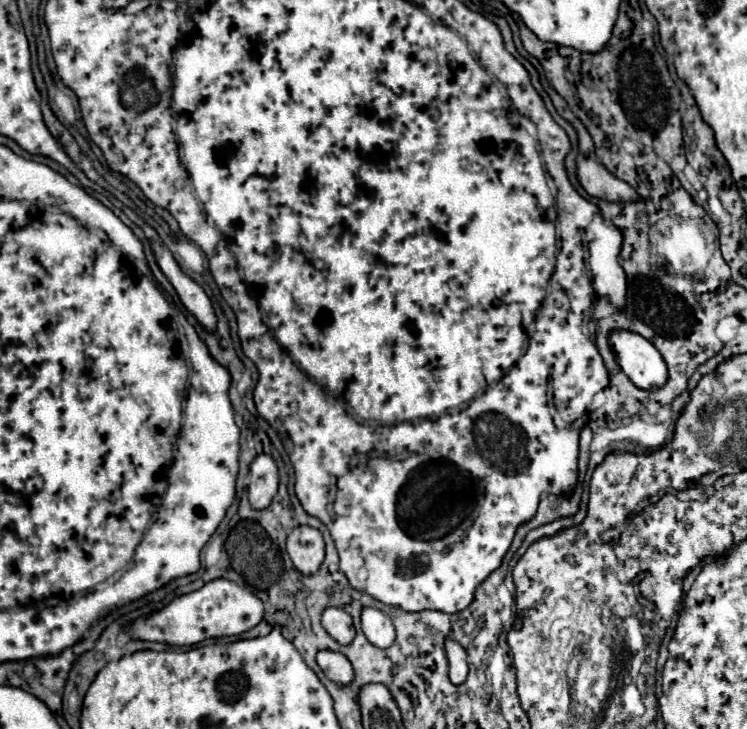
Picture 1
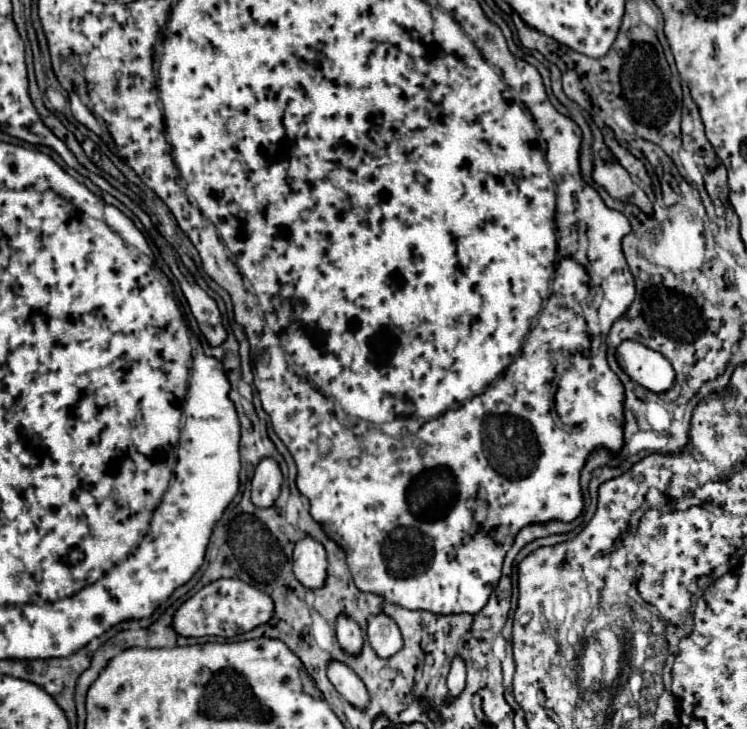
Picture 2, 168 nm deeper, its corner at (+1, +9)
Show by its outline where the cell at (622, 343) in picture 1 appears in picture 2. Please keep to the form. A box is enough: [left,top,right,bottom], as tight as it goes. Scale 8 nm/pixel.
[617,340,675,394]

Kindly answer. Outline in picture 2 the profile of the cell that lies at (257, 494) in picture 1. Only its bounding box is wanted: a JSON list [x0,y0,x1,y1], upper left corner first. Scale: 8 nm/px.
[251,458,281,508]

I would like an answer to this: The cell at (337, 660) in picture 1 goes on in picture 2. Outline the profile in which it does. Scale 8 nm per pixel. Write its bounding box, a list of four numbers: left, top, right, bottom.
[327,662,369,710]

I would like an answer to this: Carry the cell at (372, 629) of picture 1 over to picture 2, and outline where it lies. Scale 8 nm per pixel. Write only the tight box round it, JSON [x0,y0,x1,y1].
[367,614,403,658]

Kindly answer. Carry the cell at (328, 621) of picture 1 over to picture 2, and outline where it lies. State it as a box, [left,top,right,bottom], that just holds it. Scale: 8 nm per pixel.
[337,616,363,654]

